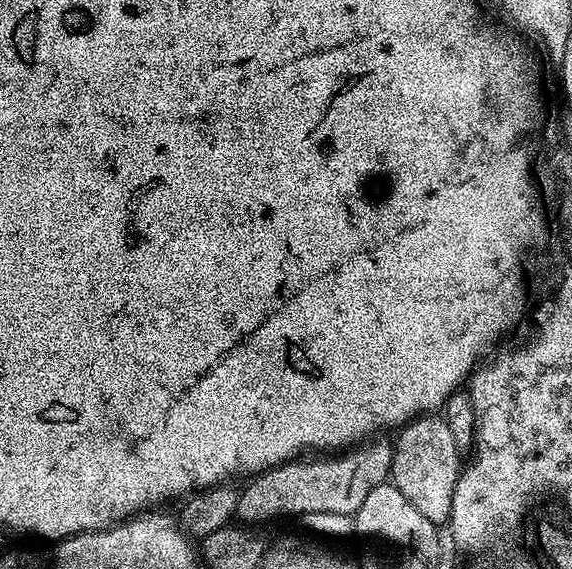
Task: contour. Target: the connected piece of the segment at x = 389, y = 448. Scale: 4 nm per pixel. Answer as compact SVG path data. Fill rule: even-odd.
M368 438L350 450L339 450L334 454L315 454L310 458L296 458L258 473L252 479L255 481L247 489L242 489L237 500L234 519L247 526L259 526L255 524L267 524L278 516L306 518L309 514L345 514L354 517L355 513L361 510L365 498L369 498L371 491L388 483L391 474L391 459L395 449L390 439L388 441L379 439L383 438Z

